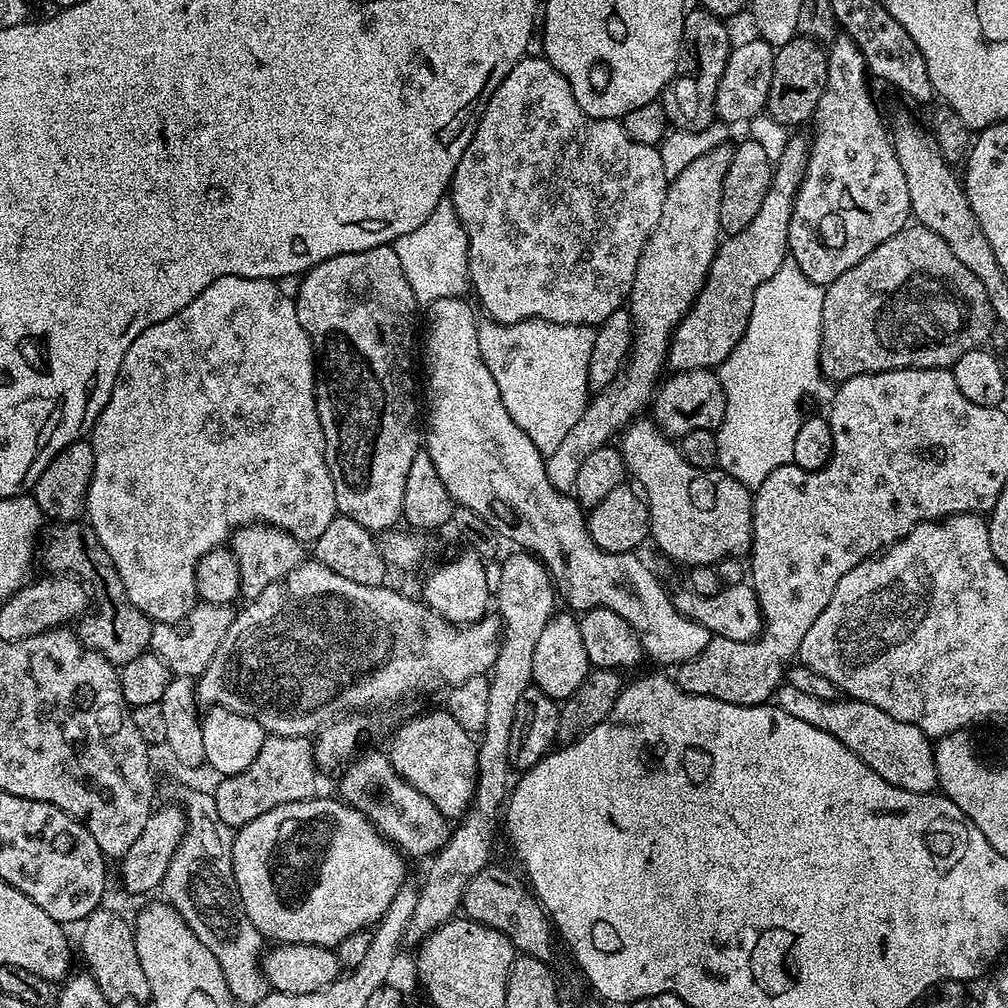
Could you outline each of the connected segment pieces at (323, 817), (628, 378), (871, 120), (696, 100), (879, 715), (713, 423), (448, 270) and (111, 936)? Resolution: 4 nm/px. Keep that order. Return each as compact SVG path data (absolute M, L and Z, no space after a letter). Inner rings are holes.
M318 794L312 800L286 802L282 806L268 808L266 814L258 814L258 818L254 818L240 828L235 829L234 835L231 837L234 882L238 886L242 906L250 918L250 922L254 922L254 926L260 931L261 936L269 941L279 942L280 944L317 944L318 946L335 949L343 939L348 938L355 932L362 932L376 925L384 917L386 910L390 910L390 902L394 902L394 894L398 894L398 890L405 887L404 875L407 874L408 868L404 865L406 860L400 849L391 844L386 837L380 835L380 831L357 808L352 808L339 798L331 800L330 797L324 795Z
M731 143L720 144L714 150L694 158L694 162L690 162L682 174L671 177L666 202L662 202L662 215L658 217L658 226L654 226L642 250L642 258L638 258L634 286L626 301L633 326L628 358L619 374L589 399L574 430L566 434L558 450L547 453L544 461L550 482L561 494L571 493L575 489L578 470L582 470L586 454L594 454L594 450L605 447L612 435L615 437L627 428L643 413L640 412L643 408L645 411L649 407L661 379L660 371L666 368L672 332L680 325L680 319L692 309L692 303L706 282L714 254L722 243L720 203L724 197L724 179L733 151Z
M843 34L837 35L827 49L828 69L822 98L818 98L816 114L810 121L813 136L808 146L808 165L796 191L794 210L788 231L788 251L802 274L812 283L827 286L850 266L858 266L874 246L886 242L909 223L912 216L910 190L906 190L906 174L898 166L886 120L880 117L872 92L868 89L870 73L855 42Z
M699 6L689 7L684 14L684 38L678 71L664 87L662 103L669 125L676 130L706 130L716 119L716 95L718 82L722 82L722 70L734 47L728 37L728 28L721 17Z
M787 682L777 688L774 703L777 708L786 710L786 714L799 718L809 726L818 726L818 730L834 734L842 746L858 754L858 758L862 758L870 770L886 778L886 782L911 792L930 792L937 787L936 763L932 761L934 744L922 730L918 730L918 726L910 726L910 722L898 722L898 718L890 718L886 710L870 706L870 702L851 698L813 698L811 694L801 694L799 690L794 690L794 686Z
M703 368L689 372L672 372L669 380L659 385L650 404L651 419L669 438L679 438L690 434L690 430L716 430L724 421L726 398L715 371ZM665 383L665 384L664 384Z
M445 198L434 206L430 213L430 218L422 222L422 226L410 230L410 234L402 234L394 242L398 262L402 262L402 270L406 273L406 280L410 282L410 290L414 290L416 303L420 306L427 306L438 302L438 298L454 298L455 296L463 297L464 291L467 293L470 288L468 278L468 235L454 210L451 199Z
M101 906L96 911L91 912L90 915L82 921L80 932L80 948L78 944L78 952L84 955L84 960L87 971L98 982L98 986L102 990L104 997L110 1001L113 1006L120 1006L127 1000L144 1000L147 1001L150 997L150 986L146 982L146 974L142 974L142 962L138 962L138 946L136 945L136 937L134 935L134 928L131 923L128 924L116 912L111 912L107 906Z

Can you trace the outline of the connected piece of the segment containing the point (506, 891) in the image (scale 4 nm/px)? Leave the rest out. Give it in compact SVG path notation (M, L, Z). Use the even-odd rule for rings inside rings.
M495 866L478 870L478 874L470 878L464 891L463 915L469 920L501 932L512 943L517 953L551 961L553 959L552 936L554 940L552 922L548 919L548 913L544 911L540 901L526 887L525 881L517 876Z

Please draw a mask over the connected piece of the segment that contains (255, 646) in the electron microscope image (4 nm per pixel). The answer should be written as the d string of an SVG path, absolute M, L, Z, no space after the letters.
M259 522L245 524L244 527L237 528L233 532L230 550L238 562L240 596L256 597L241 612L237 611L233 615L230 630L226 630L226 638L222 638L222 646L218 646L214 658L210 658L204 673L197 677L196 694L197 701L201 705L241 712L244 716L254 718L260 723L265 733L274 736L311 737L319 733L324 725L332 723L341 713L352 714L357 710L372 710L368 708L376 708L379 704L392 704L395 700L410 695L411 692L432 692L435 688L451 689L466 682L468 678L474 678L475 675L491 673L500 649L502 621L499 615L489 614L472 624L451 624L449 620L444 620L434 609L419 599L411 600L410 597L388 588L389 586L358 586L358 582L350 582L350 578L342 578L342 574L334 574L330 566L322 566L314 558L308 558L305 564L300 564L304 560L304 548L305 545L301 541L294 539L286 530L275 528L273 524Z

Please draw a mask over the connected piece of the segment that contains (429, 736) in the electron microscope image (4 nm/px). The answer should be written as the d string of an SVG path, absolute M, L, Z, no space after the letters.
M446 710L424 712L408 720L392 736L386 755L396 773L418 794L426 794L445 818L459 818L472 804L476 789L476 749L473 733L462 730Z

